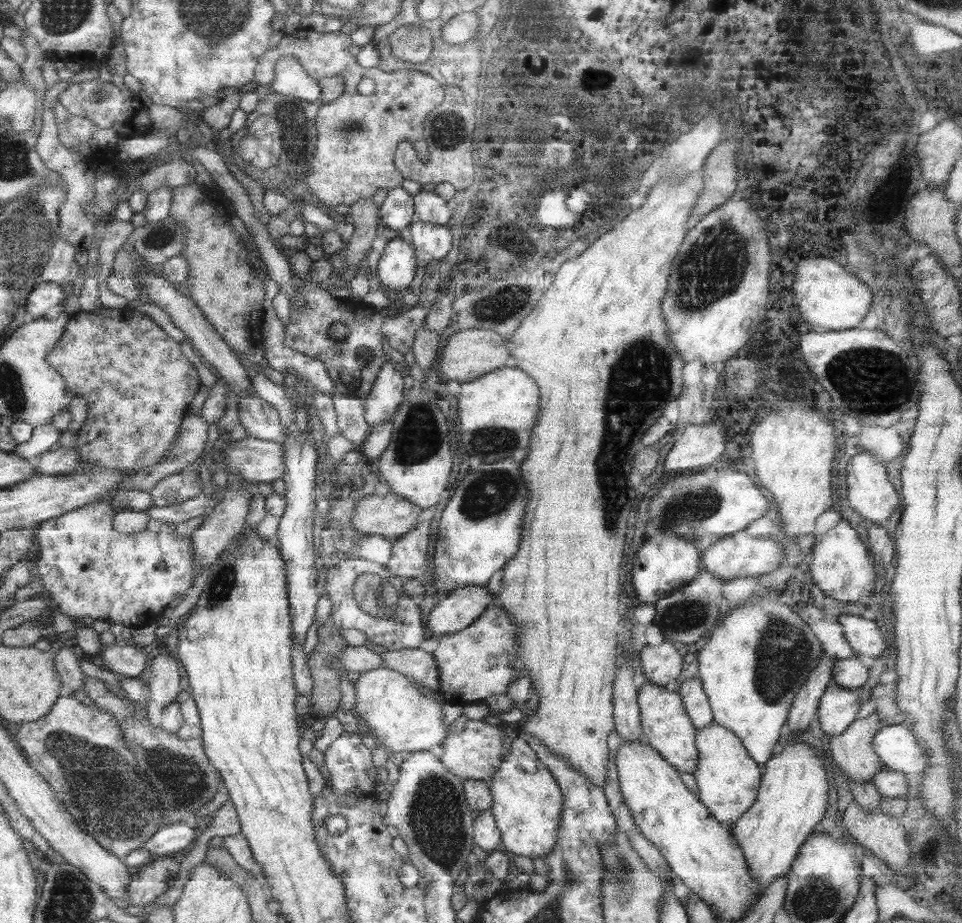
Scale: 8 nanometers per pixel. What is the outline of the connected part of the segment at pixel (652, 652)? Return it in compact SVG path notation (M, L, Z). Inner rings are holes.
M668 640L655 646L645 644L640 662L646 679L663 687L676 679L683 667L681 652Z

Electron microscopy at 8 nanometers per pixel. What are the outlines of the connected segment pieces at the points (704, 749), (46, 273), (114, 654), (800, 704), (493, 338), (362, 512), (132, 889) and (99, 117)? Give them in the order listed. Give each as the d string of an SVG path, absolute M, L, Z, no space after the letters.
M713 720L707 727L697 729L695 745L698 750L698 765L693 776L700 792L698 800L708 808L718 823L732 826L756 801L763 772L748 756L740 738L729 728L716 724Z
M60 236L53 248L48 266L41 273L41 281L60 284L70 289L80 277L80 264L76 260L81 250Z
M126 644L107 646L102 652L101 663L112 672L130 678L138 678L148 670L148 653Z
M824 652L818 666L813 668L792 701L787 714L787 725L794 735L800 735L810 729L812 720L816 718L822 695L828 688L830 680L833 680L833 662L826 655Z
M485 328L468 329L450 337L442 352L438 370L444 383L454 380L461 383L472 382L478 380L482 374L504 367L510 362L510 357L508 341L500 333Z
M390 490L386 491L384 495L371 494L365 496L356 506L354 513L354 528L364 534L382 535L396 542L399 538L407 535L413 531L424 518L425 510L420 508L417 504L402 498Z
M170 856L156 857L152 863L139 869L138 876L128 886L130 904L150 907L177 883L182 867L181 859Z
M95 79L81 84L71 84L62 94L60 103L76 116L93 120L100 129L113 128L122 138L142 137L155 130L154 118L140 99L140 95L135 95L130 89L119 81L110 83Z

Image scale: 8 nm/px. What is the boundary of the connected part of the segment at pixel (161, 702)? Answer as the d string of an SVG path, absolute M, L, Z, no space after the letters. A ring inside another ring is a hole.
M157 656L150 667L151 676L149 678L149 700L154 700L163 711L172 706L182 694L182 666L177 660L177 656Z

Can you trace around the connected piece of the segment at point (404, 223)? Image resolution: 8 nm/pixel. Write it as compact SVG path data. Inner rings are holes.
M403 186L388 192L381 206L381 219L391 230L404 232L418 220L415 196Z

